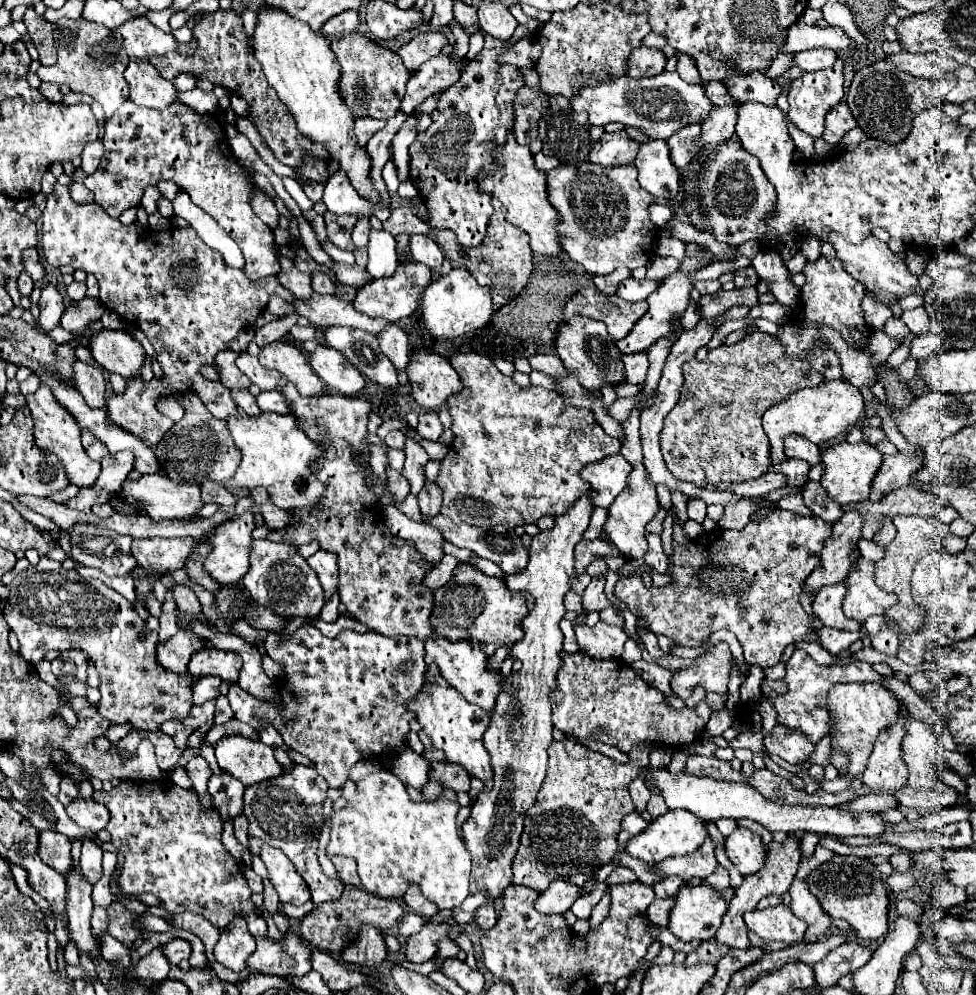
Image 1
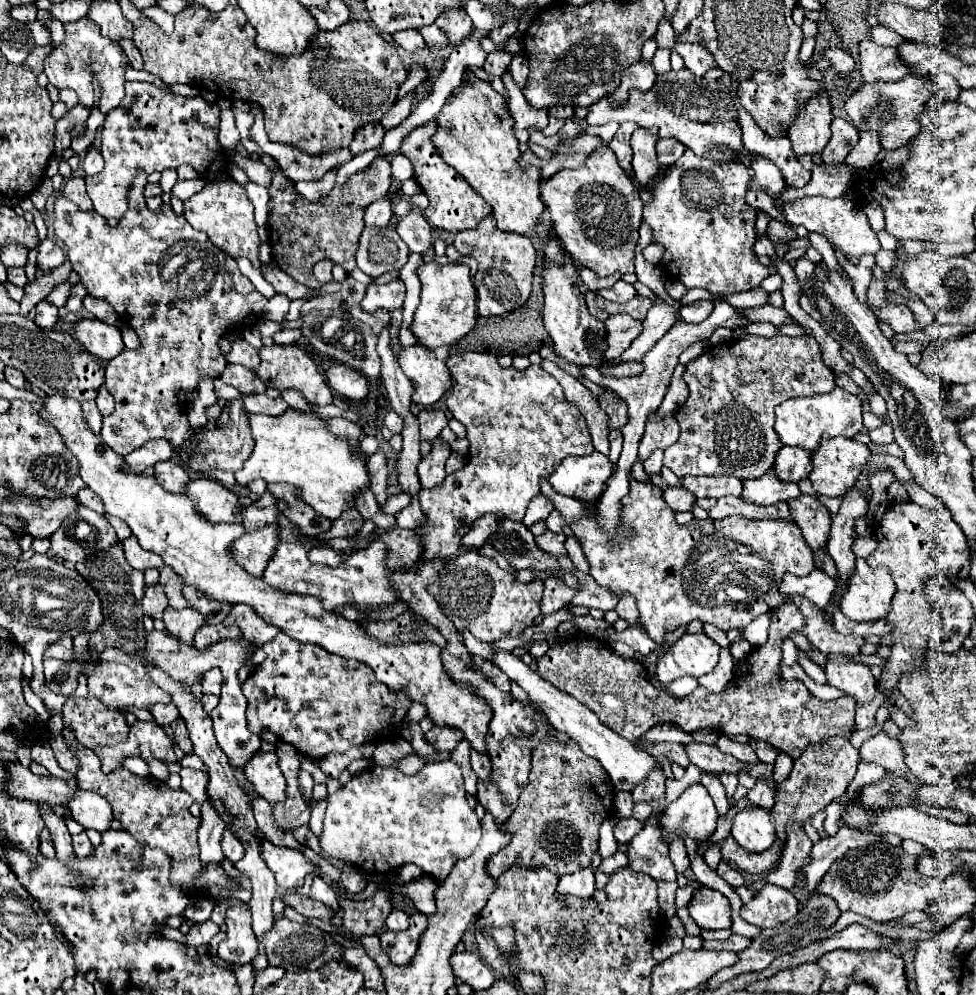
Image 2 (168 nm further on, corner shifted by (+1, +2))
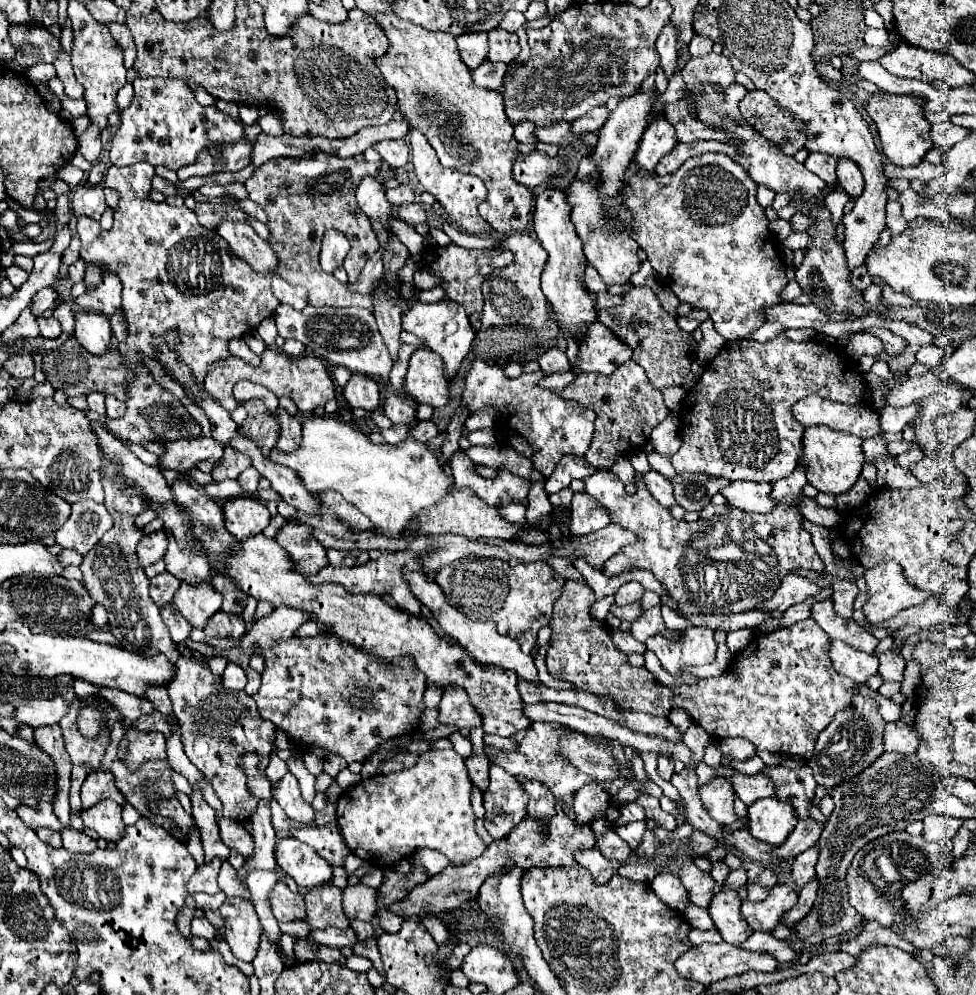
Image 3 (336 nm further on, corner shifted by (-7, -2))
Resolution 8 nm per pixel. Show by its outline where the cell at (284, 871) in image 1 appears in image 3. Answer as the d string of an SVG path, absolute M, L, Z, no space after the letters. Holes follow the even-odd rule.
M294 837L276 843L276 863L302 889L312 889L332 879L332 867L312 847Z

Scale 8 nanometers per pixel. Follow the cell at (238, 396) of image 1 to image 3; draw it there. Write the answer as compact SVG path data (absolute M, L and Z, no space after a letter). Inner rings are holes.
M278 407L274 413L272 413L274 421L280 425L280 431L278 431L278 441L276 441L276 447L280 451L292 451L296 449L296 445L300 443L300 421L290 415L286 409Z

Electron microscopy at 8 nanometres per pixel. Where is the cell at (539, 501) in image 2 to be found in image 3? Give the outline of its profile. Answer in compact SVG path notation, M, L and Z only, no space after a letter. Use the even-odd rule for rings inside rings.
M566 455L558 461L554 473L550 475L550 479L546 481L544 489L546 493L556 493L560 489L566 489L570 485L570 481L574 479L586 479L594 473L592 465L588 465L584 461L584 457L576 457L576 455Z

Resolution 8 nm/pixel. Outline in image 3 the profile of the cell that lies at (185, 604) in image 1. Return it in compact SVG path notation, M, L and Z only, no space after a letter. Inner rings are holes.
M212 575L210 579L210 585L222 593L224 597L224 603L222 603L222 611L224 613L232 613L232 615L240 615L244 611L244 605L246 605L246 599L244 593L240 593L236 589L236 585L232 585L232 581L224 581L224 577L220 575Z

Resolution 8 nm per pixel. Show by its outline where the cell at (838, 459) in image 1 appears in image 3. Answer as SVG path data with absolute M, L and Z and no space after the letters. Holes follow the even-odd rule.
M818 425L804 431L802 445L804 445L802 461L806 463L806 477L812 487L816 487L822 493L832 493L832 495L840 495L852 489L864 465L864 451L862 451L860 437L852 437L850 433L840 433L836 429Z

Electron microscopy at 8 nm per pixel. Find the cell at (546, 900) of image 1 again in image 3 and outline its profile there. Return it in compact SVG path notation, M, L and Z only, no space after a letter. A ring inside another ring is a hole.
M598 849L576 853L576 863L592 875L592 881L594 881L596 885L608 883L608 879L610 879L610 877L616 873L616 869L620 867L620 863L608 861L606 857L602 857L602 853L600 853Z

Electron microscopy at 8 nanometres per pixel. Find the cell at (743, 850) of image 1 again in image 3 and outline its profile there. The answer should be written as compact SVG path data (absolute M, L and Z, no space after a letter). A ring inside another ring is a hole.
M774 797L758 799L748 807L750 835L768 845L782 845L796 823L798 821L792 817L792 809L788 809L788 805L780 805Z

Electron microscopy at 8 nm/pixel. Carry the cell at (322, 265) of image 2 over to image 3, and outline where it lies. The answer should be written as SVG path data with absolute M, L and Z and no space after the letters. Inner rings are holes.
M330 229L328 233L324 233L322 251L320 251L320 267L322 267L322 271L332 275L338 267L342 267L342 261L346 257L348 249L350 249L348 239L340 231Z

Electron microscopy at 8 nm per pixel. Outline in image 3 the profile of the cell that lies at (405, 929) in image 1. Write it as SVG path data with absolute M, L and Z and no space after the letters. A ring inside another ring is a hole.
M384 909L378 913L378 919L380 919L382 929L388 931L388 933L398 933L400 931L400 925L404 921L404 917L400 917L400 915L392 913L392 911L384 911Z

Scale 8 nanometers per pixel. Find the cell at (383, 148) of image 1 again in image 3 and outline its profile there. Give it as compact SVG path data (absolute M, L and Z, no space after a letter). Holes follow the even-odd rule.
M308 153L300 159L278 157L266 161L256 173L244 183L250 199L264 207L268 213L268 229L270 229L270 245L276 249L280 259L280 277L290 285L300 285L308 289L310 305L332 305L332 307L368 307L372 303L370 297L350 293L346 283L336 281L334 277L318 271L318 253L320 241L326 229L338 229L350 241L350 251L346 255L346 273L348 283L354 283L366 265L366 261L378 251L380 243L376 233L372 231L370 221L360 213L354 193L364 175L372 175L374 179L390 181L396 177L396 169L390 165L378 165L372 169L360 169L352 159L328 157L324 153Z

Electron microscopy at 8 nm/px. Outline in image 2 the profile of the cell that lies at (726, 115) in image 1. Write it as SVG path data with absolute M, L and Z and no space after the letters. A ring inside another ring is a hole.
M686 151L676 165L670 165L662 177L658 175L652 187L652 201L644 205L642 221L652 229L652 241L664 247L662 271L678 279L686 289L706 289L716 297L726 297L730 293L742 293L760 287L760 283L770 275L768 267L760 263L754 253L756 243L756 209L752 209L744 195L748 191L748 171L736 167L728 161L696 159L692 151Z

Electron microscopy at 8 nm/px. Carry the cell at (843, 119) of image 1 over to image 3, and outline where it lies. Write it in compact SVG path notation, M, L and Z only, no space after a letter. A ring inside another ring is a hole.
M838 159L836 177L838 177L838 185L844 187L844 191L850 193L854 199L862 195L864 177L862 177L860 167L854 161L850 161L850 159Z

